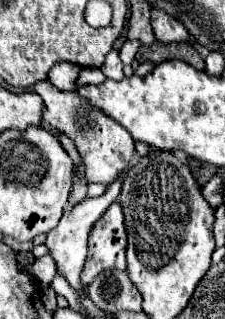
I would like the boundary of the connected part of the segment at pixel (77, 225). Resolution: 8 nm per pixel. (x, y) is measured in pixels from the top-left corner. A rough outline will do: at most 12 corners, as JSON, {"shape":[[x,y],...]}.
{"shape":[[122,171],[104,195],[66,209],[46,247],[74,289],[94,223],[122,191]]}

